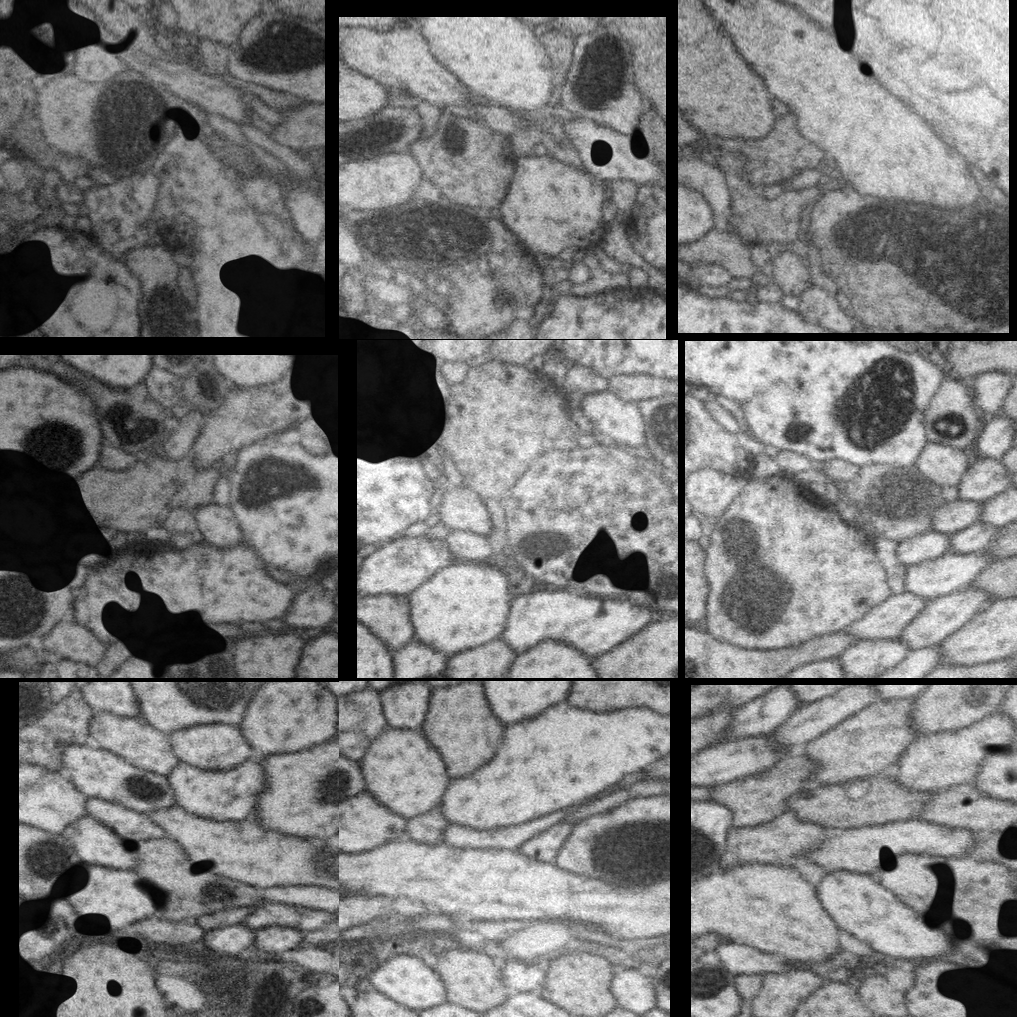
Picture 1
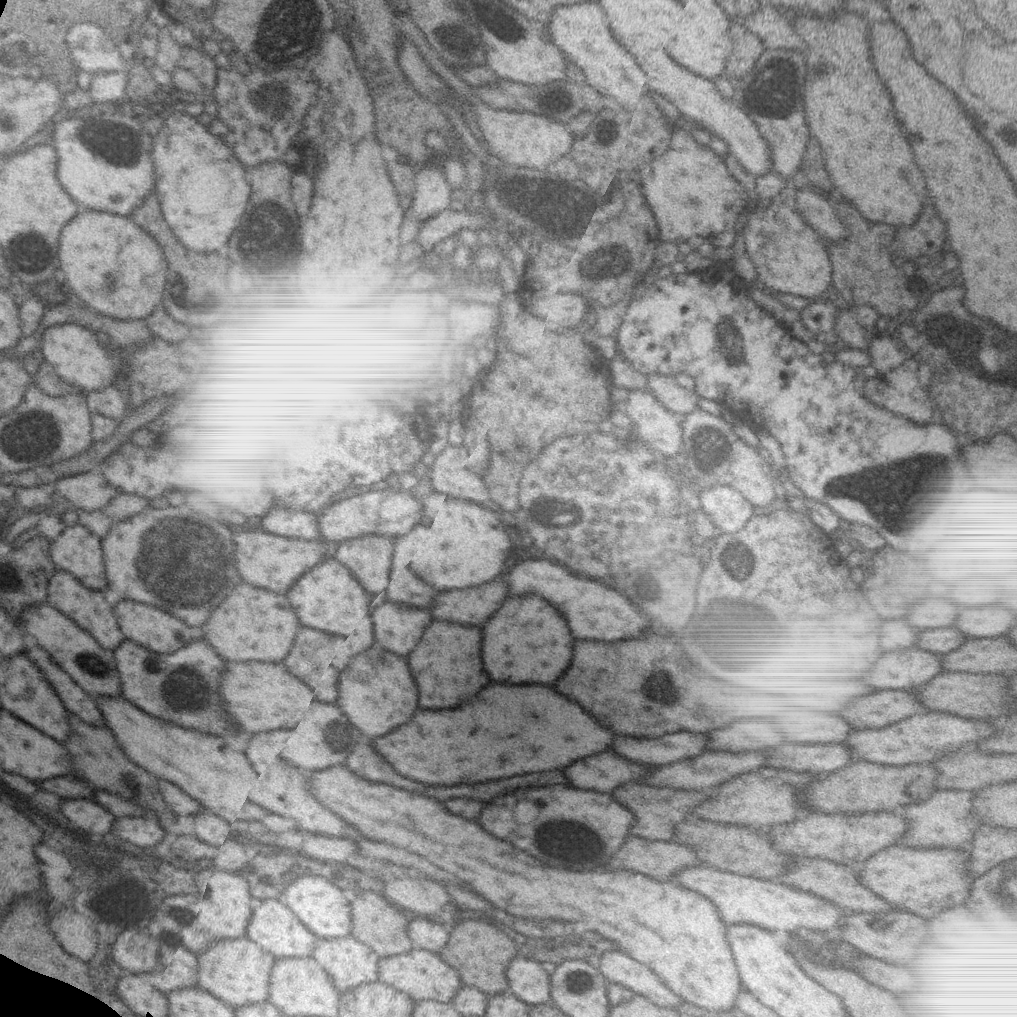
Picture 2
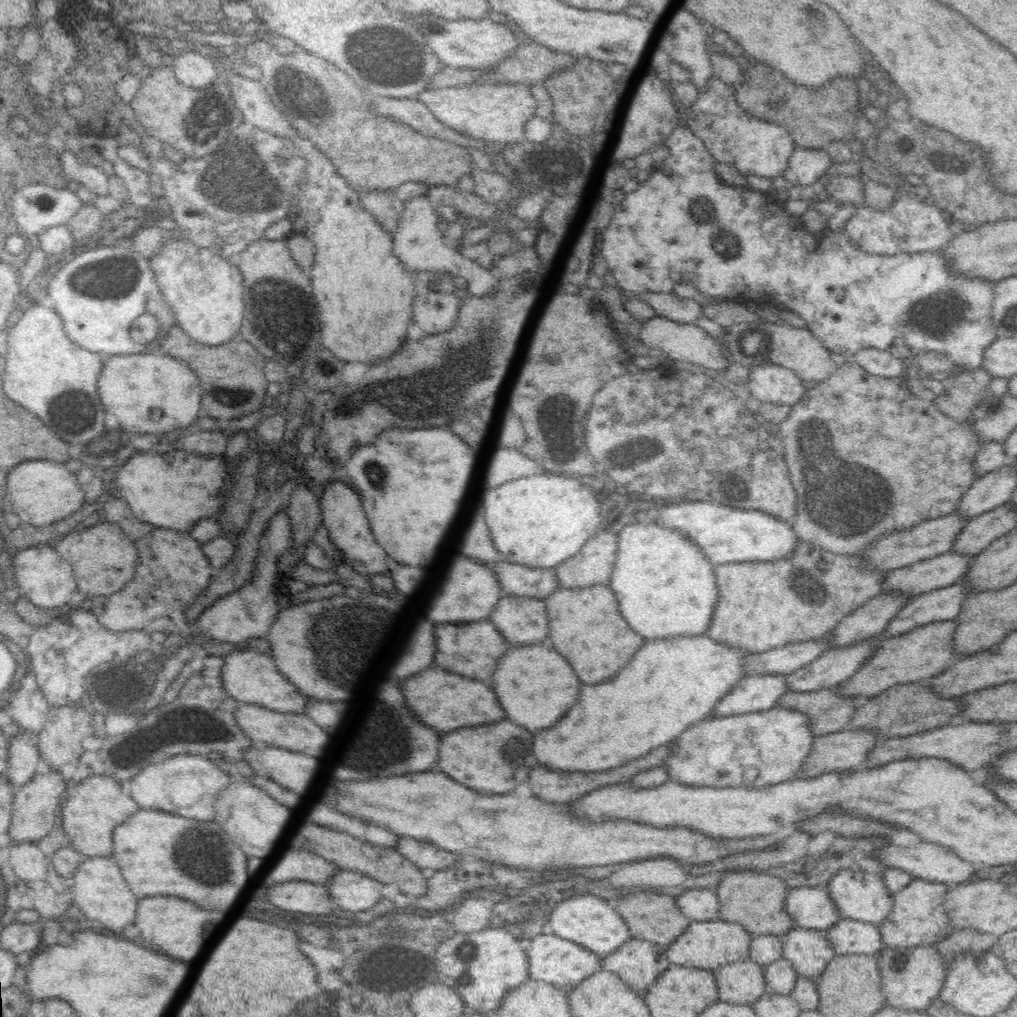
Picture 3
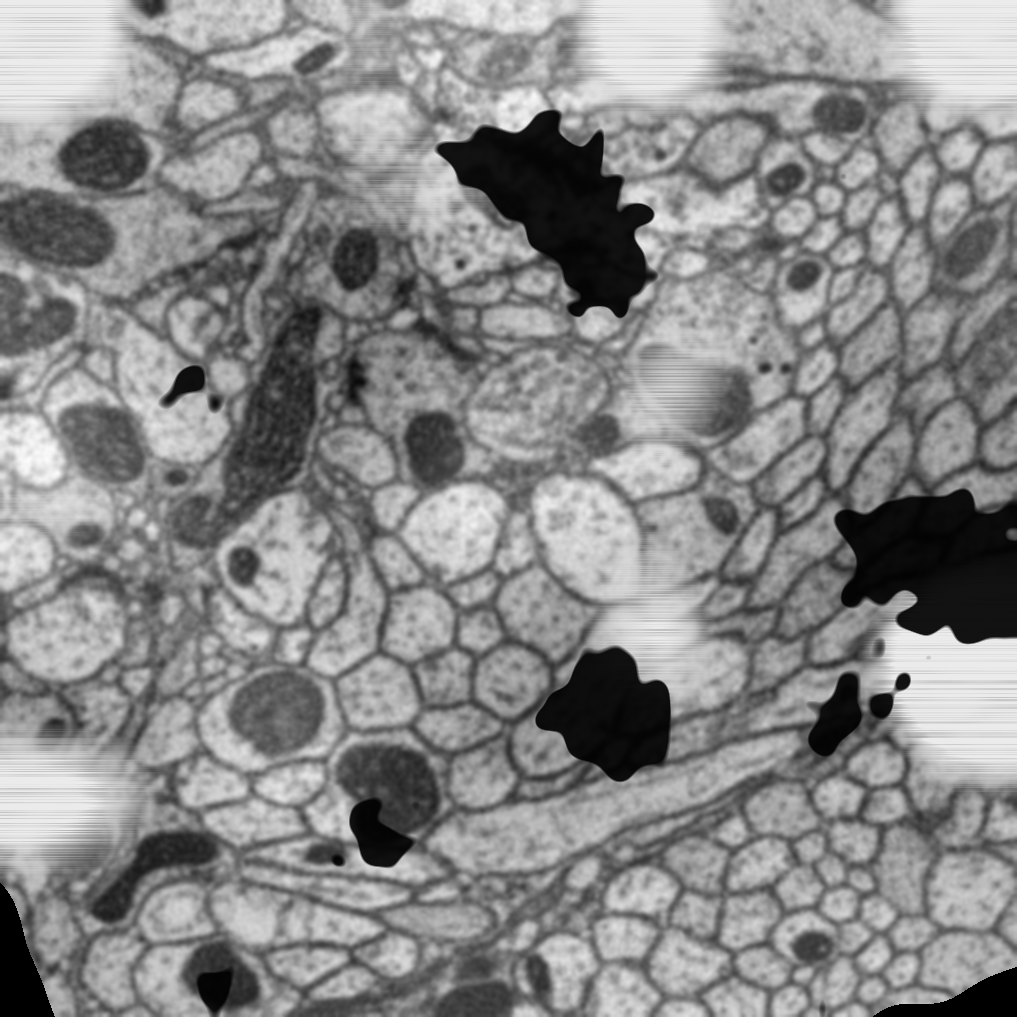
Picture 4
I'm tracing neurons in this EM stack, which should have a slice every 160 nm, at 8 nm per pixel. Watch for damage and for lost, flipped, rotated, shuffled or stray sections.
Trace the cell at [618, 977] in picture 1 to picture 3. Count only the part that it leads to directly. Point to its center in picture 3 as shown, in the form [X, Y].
[811, 908]

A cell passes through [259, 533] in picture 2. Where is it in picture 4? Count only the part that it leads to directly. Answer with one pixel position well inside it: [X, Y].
[353, 637]

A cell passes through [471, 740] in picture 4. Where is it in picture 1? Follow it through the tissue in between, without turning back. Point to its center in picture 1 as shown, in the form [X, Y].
[309, 795]

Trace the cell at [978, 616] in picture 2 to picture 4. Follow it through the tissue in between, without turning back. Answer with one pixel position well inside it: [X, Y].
[851, 250]

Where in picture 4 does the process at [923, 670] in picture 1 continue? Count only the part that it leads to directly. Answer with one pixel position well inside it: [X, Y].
[803, 504]

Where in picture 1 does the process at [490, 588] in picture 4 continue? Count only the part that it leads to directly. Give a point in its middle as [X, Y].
[417, 663]

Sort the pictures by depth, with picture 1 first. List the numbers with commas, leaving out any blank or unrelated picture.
1, 2, 3, 4

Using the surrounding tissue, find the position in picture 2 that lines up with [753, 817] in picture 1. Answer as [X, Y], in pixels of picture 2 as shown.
[670, 834]

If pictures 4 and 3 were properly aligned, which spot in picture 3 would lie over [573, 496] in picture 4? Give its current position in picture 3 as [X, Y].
[675, 529]

